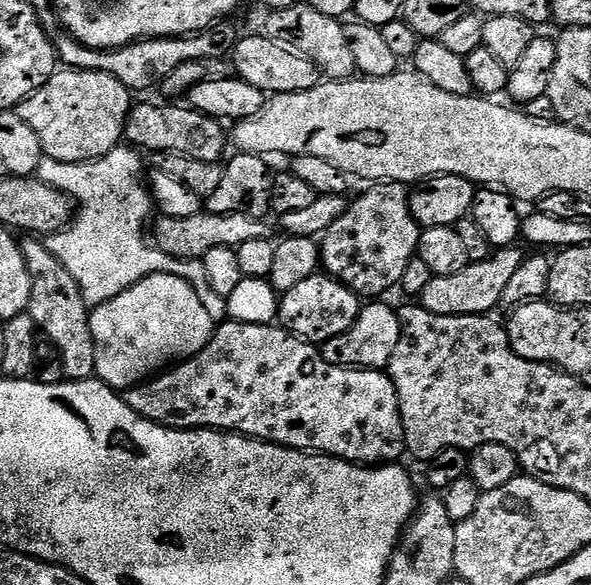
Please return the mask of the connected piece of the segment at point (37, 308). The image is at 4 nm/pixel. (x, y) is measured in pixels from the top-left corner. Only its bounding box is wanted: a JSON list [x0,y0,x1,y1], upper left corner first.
[21,237,96,380]

